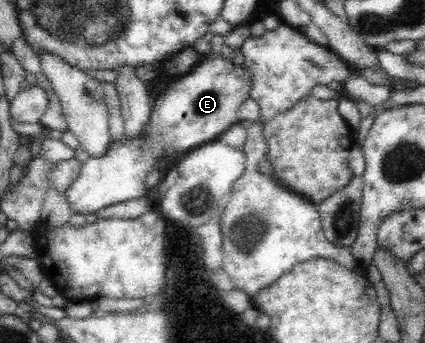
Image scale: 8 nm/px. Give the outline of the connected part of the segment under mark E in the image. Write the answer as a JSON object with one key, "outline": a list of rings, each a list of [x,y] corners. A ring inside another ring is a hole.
{"outline":[[[212,56],[199,61],[190,73],[171,80],[153,99],[148,125],[138,137],[131,140],[114,138],[103,156],[90,156],[82,164],[78,178],[63,194],[71,205],[72,213],[88,216],[113,204],[146,197],[149,172],[163,167],[163,161],[173,163],[185,151],[219,139],[231,125],[239,122],[237,111],[250,97],[250,86],[246,66],[239,67],[231,59]]]}

